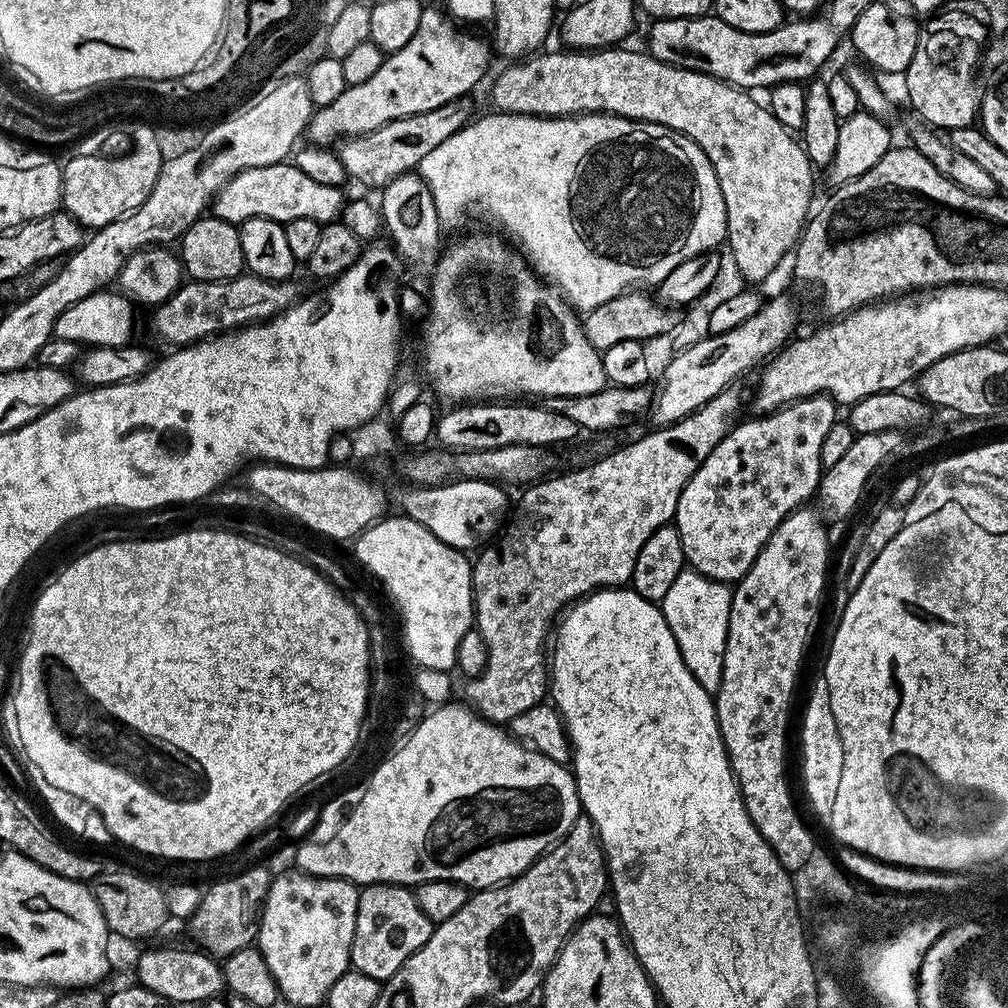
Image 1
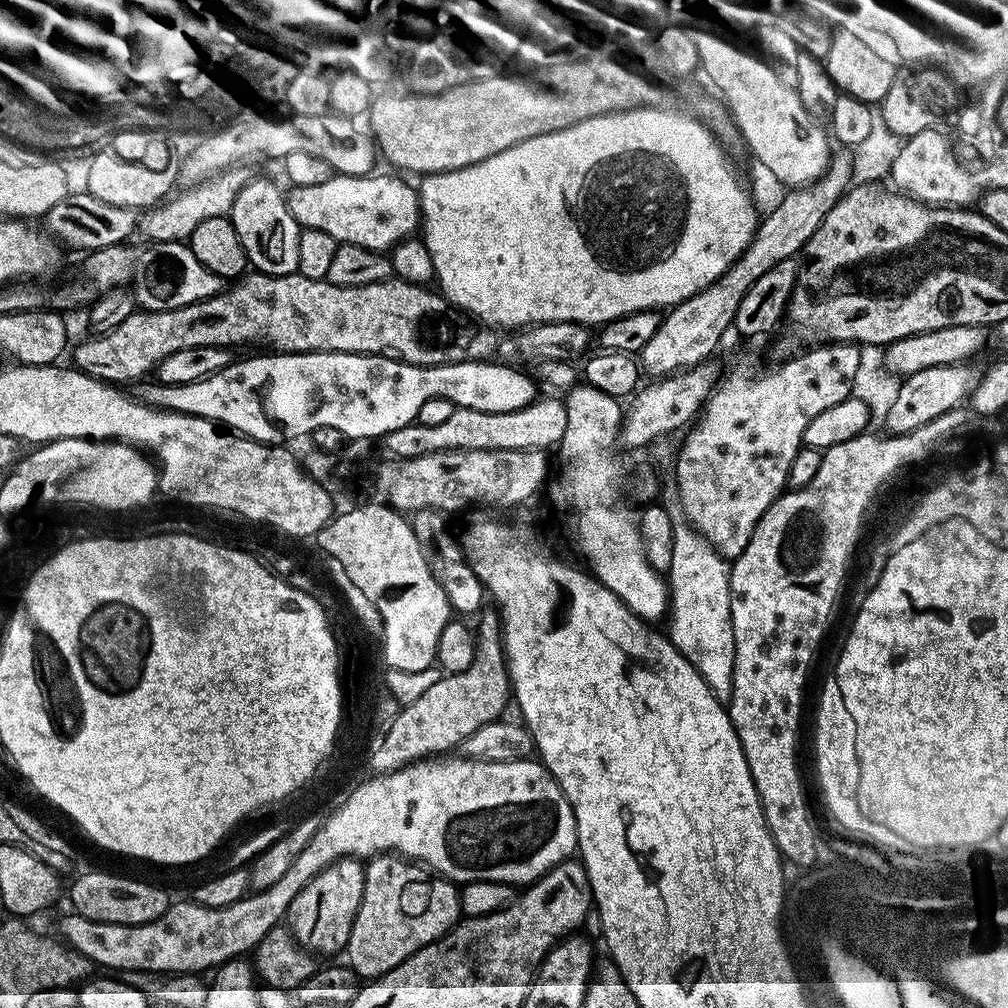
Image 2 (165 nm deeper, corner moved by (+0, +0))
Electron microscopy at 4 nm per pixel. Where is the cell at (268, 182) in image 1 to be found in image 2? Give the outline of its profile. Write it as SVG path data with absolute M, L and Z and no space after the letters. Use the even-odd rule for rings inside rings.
M332 174L317 184L301 184L287 193L288 209L301 228L326 230L345 244L387 253L403 240L415 237L422 224L420 197L399 175L342 176Z

